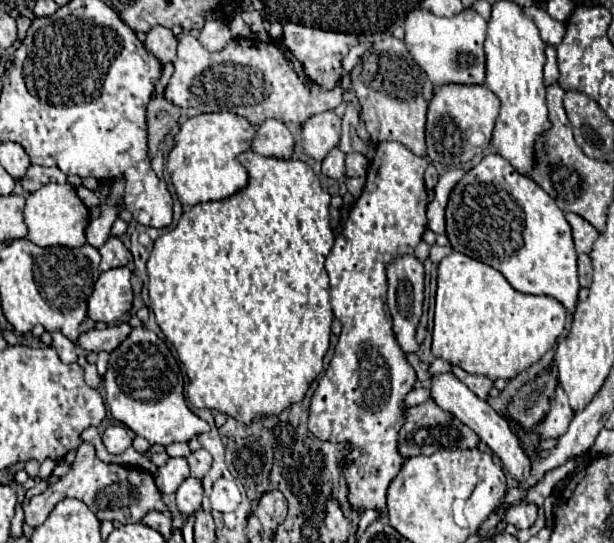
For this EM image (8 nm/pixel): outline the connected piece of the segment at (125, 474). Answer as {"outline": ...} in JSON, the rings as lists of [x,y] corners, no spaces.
{"outline":[[[82,443],[76,451],[76,459],[70,467],[70,471],[60,477],[56,483],[48,485],[48,489],[36,497],[30,499],[28,505],[24,505],[26,523],[30,527],[38,527],[46,521],[46,517],[52,513],[52,509],[66,497],[76,497],[88,505],[88,509],[100,519],[108,521],[120,521],[120,523],[138,523],[142,517],[150,511],[168,511],[164,505],[160,491],[154,485],[154,479],[150,473],[118,465],[118,463],[104,463],[96,457],[92,443]]]}

